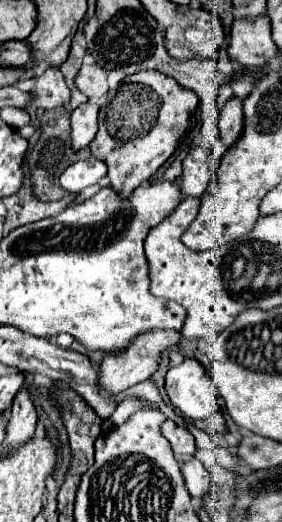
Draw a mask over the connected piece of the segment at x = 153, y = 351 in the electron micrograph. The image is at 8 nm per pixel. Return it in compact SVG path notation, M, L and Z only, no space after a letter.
M150 331L150 333L144 333L140 337L136 337L126 351L122 353L114 353L114 355L104 355L104 361L100 363L100 371L98 371L98 379L96 379L96 385L106 391L110 397L126 391L128 387L152 377L152 373L156 371L158 367L158 357L164 349L176 345L180 339L180 333L176 331Z

